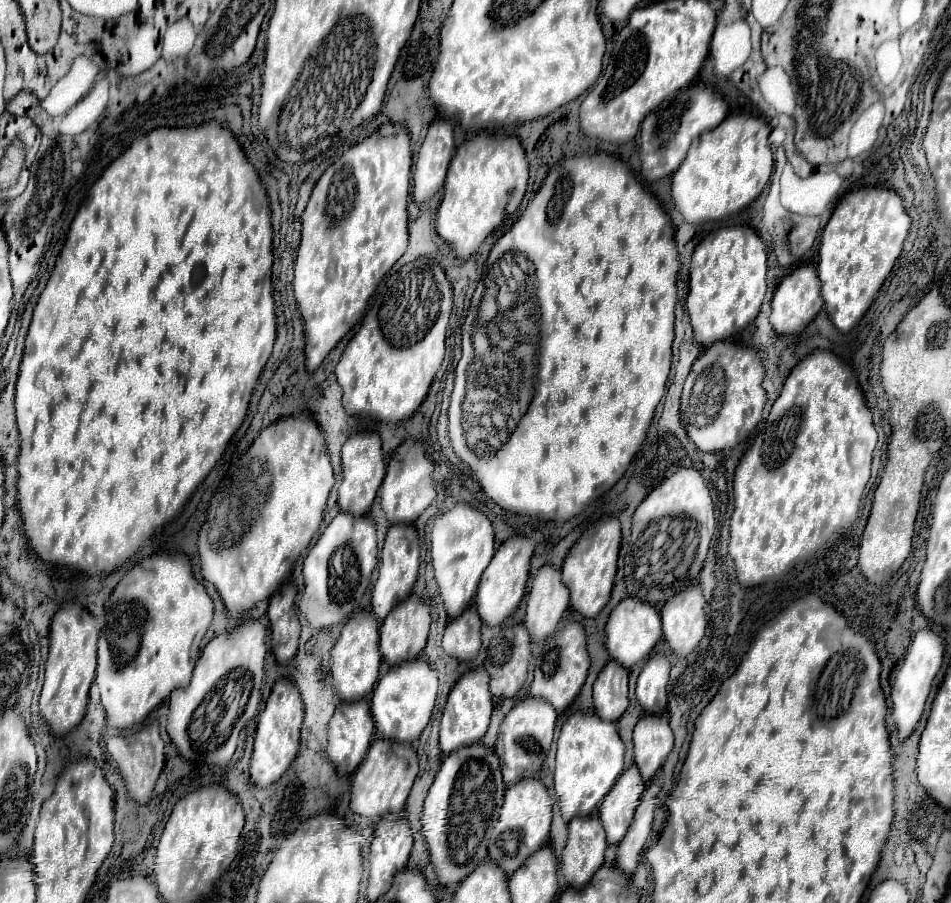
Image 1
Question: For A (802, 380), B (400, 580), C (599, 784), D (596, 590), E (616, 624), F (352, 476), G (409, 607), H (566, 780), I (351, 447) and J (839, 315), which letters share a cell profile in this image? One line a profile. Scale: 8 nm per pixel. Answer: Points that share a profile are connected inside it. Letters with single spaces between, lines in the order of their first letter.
A
B
C H
D
E
F I
G
J

